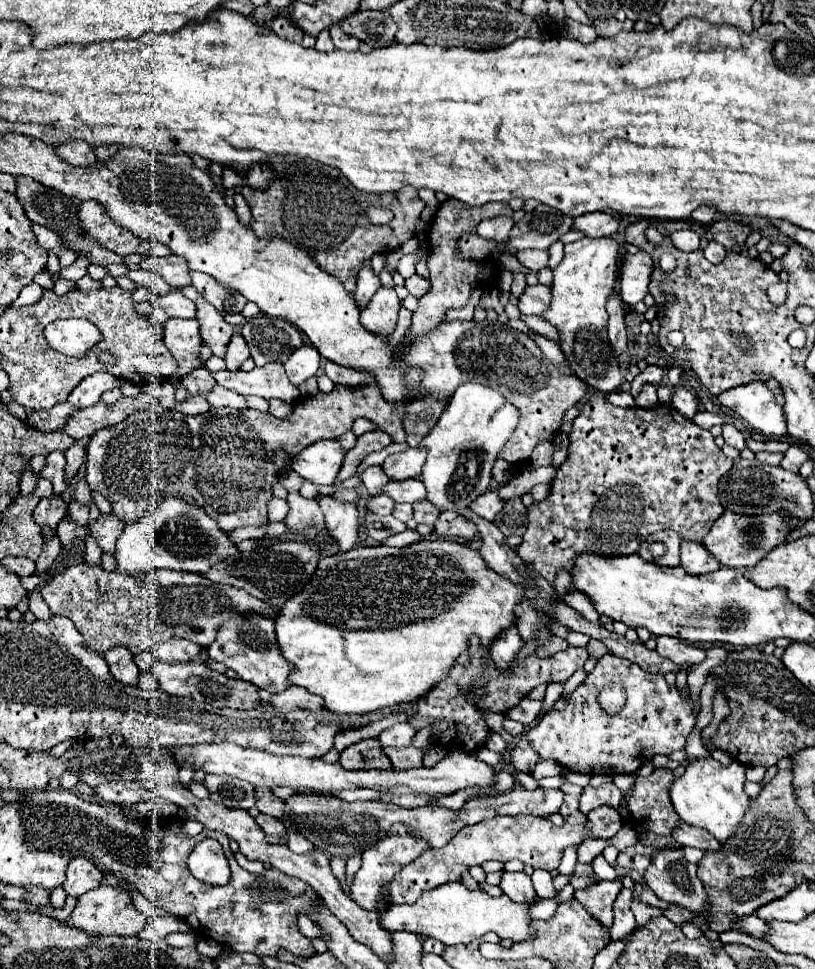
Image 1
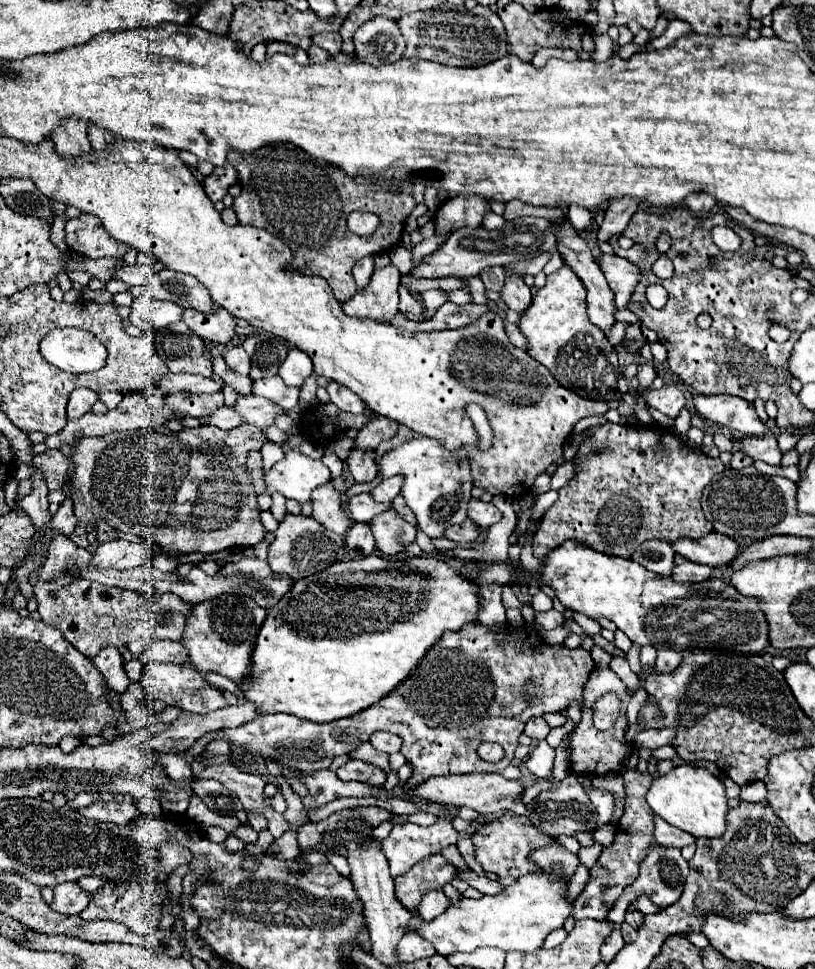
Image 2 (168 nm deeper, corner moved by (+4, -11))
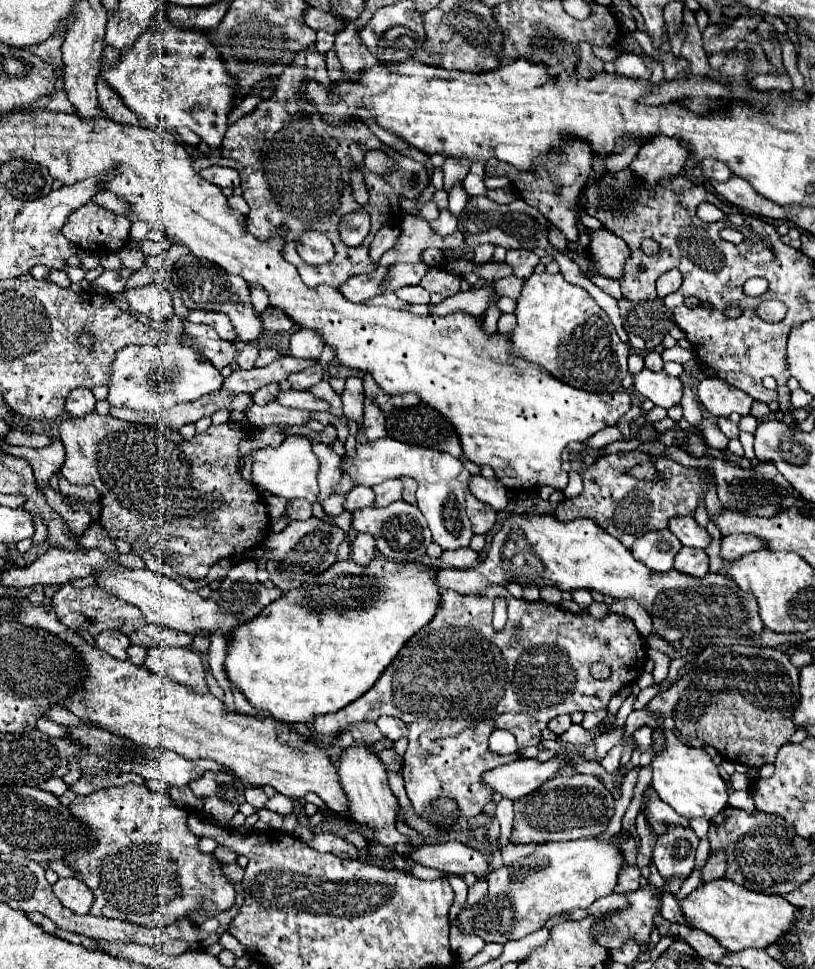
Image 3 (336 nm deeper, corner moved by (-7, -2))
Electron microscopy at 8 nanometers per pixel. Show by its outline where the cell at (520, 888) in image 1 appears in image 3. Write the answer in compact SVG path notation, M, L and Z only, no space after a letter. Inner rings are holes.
M456 841L448 843L422 843L420 847L414 847L410 853L406 853L414 863L432 867L446 873L474 873L474 875L486 875L488 873L488 861L474 849Z

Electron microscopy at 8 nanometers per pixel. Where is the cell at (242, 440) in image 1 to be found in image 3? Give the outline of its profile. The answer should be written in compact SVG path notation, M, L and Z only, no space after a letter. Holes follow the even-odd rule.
M96 411L84 415L84 417L68 417L62 419L58 425L60 431L60 441L64 443L66 449L66 463L62 467L62 475L76 485L94 485L100 491L100 503L102 503L102 515L100 515L100 525L108 531L108 535L112 539L124 539L126 543L134 543L138 537L144 537L150 545L150 551L166 565L170 565L174 571L178 571L182 577L188 579L204 579L210 571L212 565L216 565L222 559L232 559L236 553L244 553L248 549L258 547L264 541L264 535L268 533L268 513L266 513L266 505L260 497L260 491L250 485L246 479L242 479L242 475L238 473L238 445L240 441L246 437L244 431L240 429L232 429L226 423L224 425L212 425L206 433L202 435L194 435L192 441L184 441L180 437L180 433L164 429L164 427L152 427L152 425L138 425L138 423L128 423L128 421L120 421L112 415L98 415Z

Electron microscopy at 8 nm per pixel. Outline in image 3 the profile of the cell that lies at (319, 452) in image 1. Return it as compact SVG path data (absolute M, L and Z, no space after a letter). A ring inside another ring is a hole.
M286 437L280 447L262 447L252 451L252 483L258 491L268 491L284 499L306 499L316 503L318 499L318 461L312 453L308 437Z

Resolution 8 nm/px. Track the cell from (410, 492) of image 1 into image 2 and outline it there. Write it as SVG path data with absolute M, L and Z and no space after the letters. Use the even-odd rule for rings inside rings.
M369 492L357 494L349 500L349 514L355 522L369 522L373 520L377 514L391 510L393 504L383 504L383 502L375 502L373 496Z

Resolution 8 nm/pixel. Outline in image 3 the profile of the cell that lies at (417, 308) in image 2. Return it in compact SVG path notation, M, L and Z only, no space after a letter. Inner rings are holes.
M416 285L416 287L402 287L396 291L396 295L406 301L406 303L430 303L430 295L424 287Z

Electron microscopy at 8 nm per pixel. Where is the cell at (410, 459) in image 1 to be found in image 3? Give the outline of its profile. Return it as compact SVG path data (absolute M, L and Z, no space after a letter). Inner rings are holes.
M388 479L380 485L374 485L372 491L376 495L376 501L374 501L376 507L388 507L390 503L402 499L402 483L398 479Z

